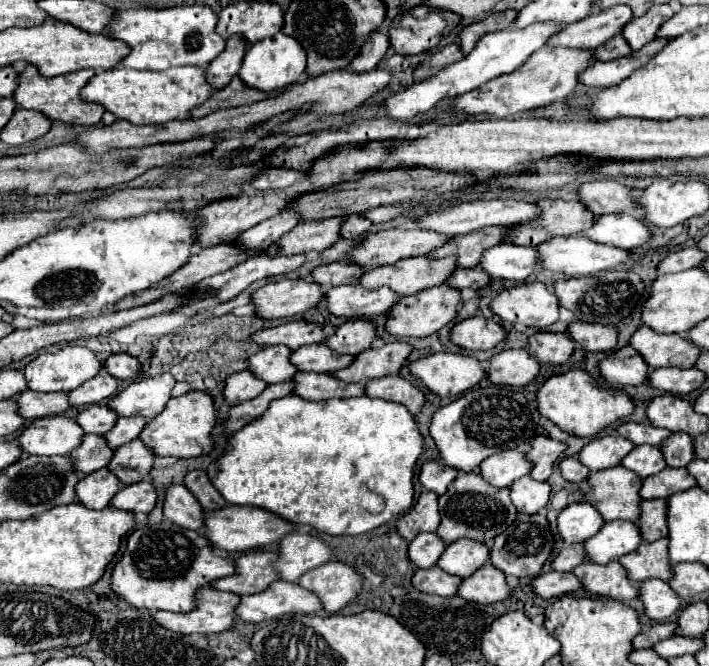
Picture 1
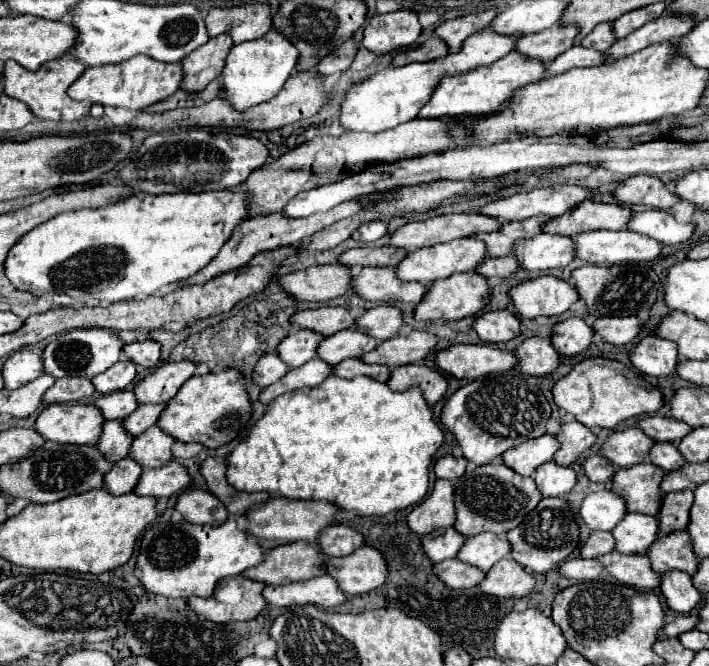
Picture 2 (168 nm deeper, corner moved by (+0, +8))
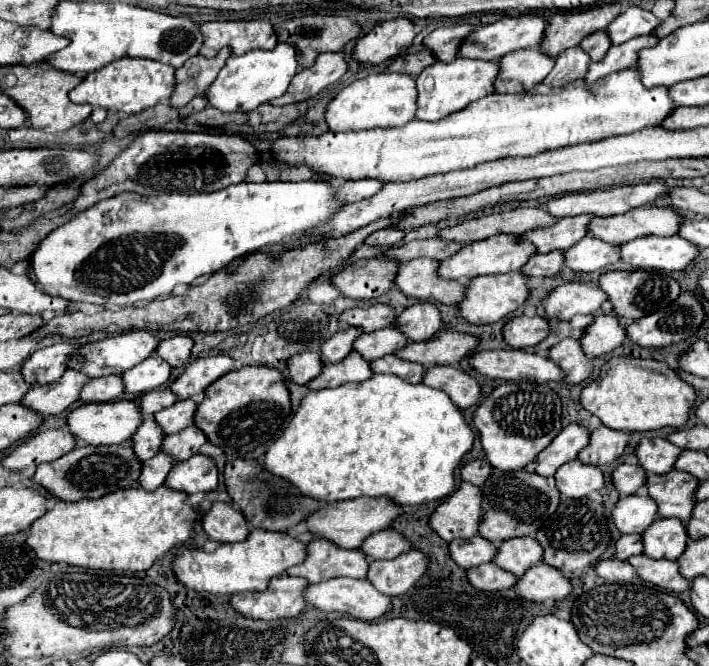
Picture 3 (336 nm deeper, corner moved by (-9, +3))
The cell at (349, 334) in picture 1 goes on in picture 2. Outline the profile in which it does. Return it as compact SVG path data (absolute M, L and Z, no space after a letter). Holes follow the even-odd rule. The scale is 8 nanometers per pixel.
M381 304L367 310L361 318L357 318L355 328L371 334L373 338L389 340L393 338L403 326L403 312L393 304Z

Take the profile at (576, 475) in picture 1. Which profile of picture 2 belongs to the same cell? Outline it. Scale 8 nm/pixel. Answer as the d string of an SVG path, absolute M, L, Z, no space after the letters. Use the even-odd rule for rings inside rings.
M591 456L591 458L587 458L583 462L583 470L591 478L591 482L609 484L617 468L611 466L611 462L607 458L603 458L603 456Z

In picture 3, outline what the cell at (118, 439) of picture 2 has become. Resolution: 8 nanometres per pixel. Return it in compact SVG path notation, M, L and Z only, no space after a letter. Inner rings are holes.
M146 415L136 433L132 435L132 449L138 457L138 461L148 461L160 451L160 443L164 439L164 433L158 431L158 425L154 423L152 415Z

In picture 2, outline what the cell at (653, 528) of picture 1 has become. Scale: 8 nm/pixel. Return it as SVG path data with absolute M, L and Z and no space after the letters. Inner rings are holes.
M673 492L663 496L663 506L659 512L661 534L671 534L677 530L685 530L689 524L689 506L693 504L693 492Z

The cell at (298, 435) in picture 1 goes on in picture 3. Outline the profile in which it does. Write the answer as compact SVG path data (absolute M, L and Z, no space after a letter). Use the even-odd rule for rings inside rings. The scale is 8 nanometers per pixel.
M372 375L362 383L310 391L290 417L288 427L268 445L260 463L264 471L288 481L302 495L316 501L388 497L400 507L410 507L444 499L454 491L454 471L472 441L474 431L442 391L420 383L410 385L396 375Z

